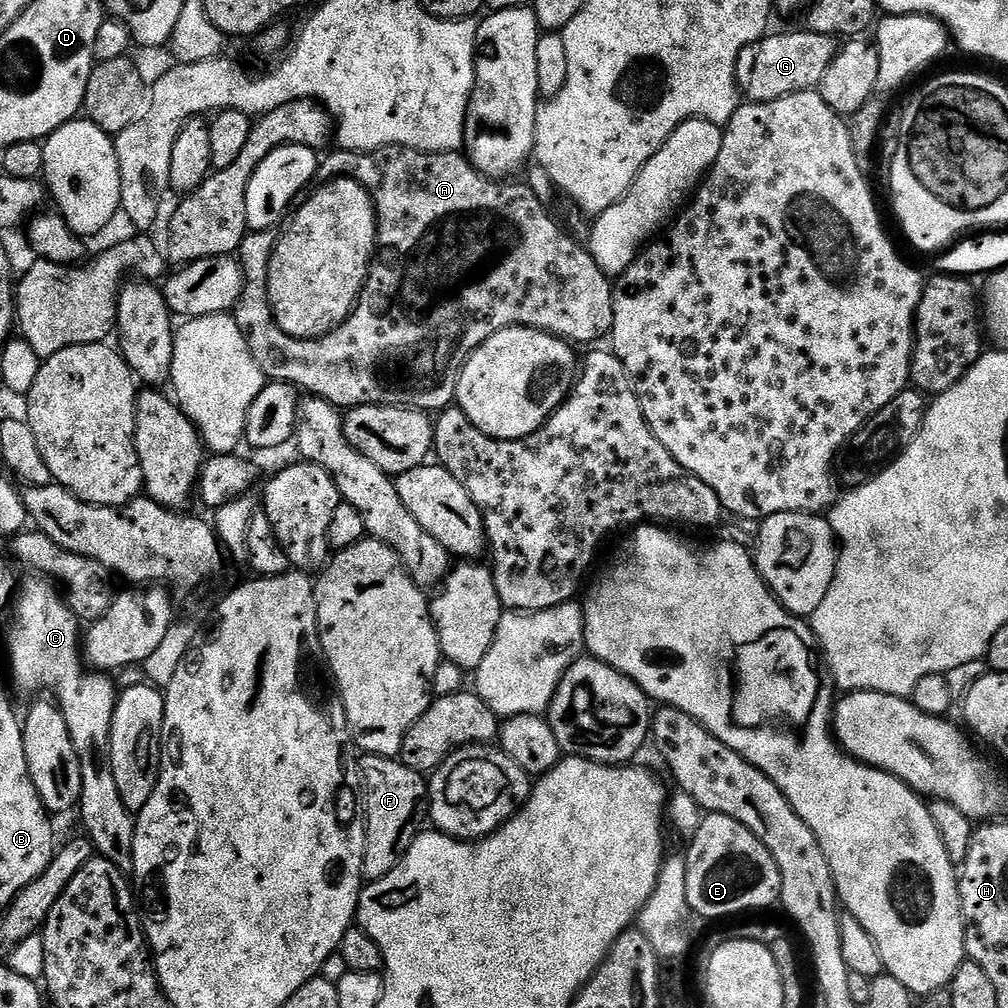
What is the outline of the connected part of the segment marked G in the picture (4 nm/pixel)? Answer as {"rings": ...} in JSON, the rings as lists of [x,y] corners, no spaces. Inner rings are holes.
{"rings":[[[807,30],[799,31],[780,32],[777,36],[768,34],[757,48],[745,48],[736,63],[736,87],[740,89],[745,101],[765,104],[792,92],[819,89],[822,74],[826,74],[826,66],[836,56],[837,37],[814,34]]]}

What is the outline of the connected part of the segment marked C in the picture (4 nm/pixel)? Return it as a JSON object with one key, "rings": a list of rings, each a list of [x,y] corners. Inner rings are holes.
{"rings":[[[28,579],[32,580],[19,585],[10,609],[12,621],[8,624],[8,668],[12,671],[11,687],[32,697],[47,694],[60,707],[82,766],[78,813],[88,831],[85,832],[87,839],[91,840],[93,849],[103,859],[114,862],[114,866],[131,874],[134,870],[136,822],[118,794],[110,754],[112,719],[118,699],[117,685],[111,675],[86,667],[82,655],[81,621],[68,609],[59,591],[47,579]]]}

